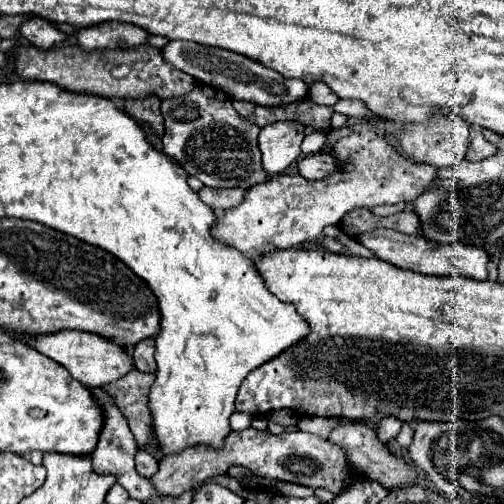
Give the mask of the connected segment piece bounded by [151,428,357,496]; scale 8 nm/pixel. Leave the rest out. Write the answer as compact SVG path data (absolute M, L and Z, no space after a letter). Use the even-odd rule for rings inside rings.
M247 428L243 432L231 432L219 448L213 446L195 446L185 448L177 454L169 454L159 462L157 474L151 478L159 494L167 496L181 496L187 490L201 486L207 478L227 474L231 466L245 466L253 474L271 480L285 480L293 484L303 484L309 488L327 488L333 494L339 494L345 486L355 482L355 472L347 466L345 454L335 444L327 440L307 434L307 432L281 432L271 434L267 430ZM353 478L353 480L351 480Z

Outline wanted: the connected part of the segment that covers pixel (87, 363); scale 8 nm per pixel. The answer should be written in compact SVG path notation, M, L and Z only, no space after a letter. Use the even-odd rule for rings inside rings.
M65 330L59 334L39 335L35 342L31 342L31 346L37 348L41 354L49 356L51 360L59 362L61 366L65 366L75 380L93 388L111 384L133 368L133 358L127 354L125 348L121 348L113 340L107 340L105 336L85 330Z

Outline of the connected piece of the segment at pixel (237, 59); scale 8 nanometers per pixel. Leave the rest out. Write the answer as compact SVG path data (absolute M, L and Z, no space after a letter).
M173 40L161 52L167 60L171 60L171 64L177 70L195 76L199 82L213 84L215 88L221 88L233 100L249 100L249 102L261 104L261 106L279 106L283 102L285 104L297 102L301 98L305 98L305 94L307 94L307 86L303 80L287 78L287 82L285 82L285 76L281 76L279 72L273 72L271 68L263 66L261 62L249 60L247 56L231 52L231 50L211 48L211 46L203 46L203 44L195 44L195 42Z

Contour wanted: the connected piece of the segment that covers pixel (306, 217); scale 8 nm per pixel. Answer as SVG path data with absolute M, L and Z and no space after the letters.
M355 132L347 138L341 138L333 146L333 156L343 164L343 170L335 172L335 176L329 176L325 180L305 180L299 174L277 174L269 178L265 184L257 184L247 190L243 204L237 208L231 208L225 212L223 218L219 218L217 226L213 228L213 234L217 240L221 240L227 246L233 246L245 254L251 250L267 252L267 246L275 248L293 248L299 244L307 244L309 240L317 238L321 230L327 224L339 224L339 220L355 206L373 208L381 204L399 204L399 202L413 202L417 200L425 190L429 190L437 180L437 168L429 164L417 164L413 160L405 160L401 154L393 150L393 146L385 140L381 132Z

